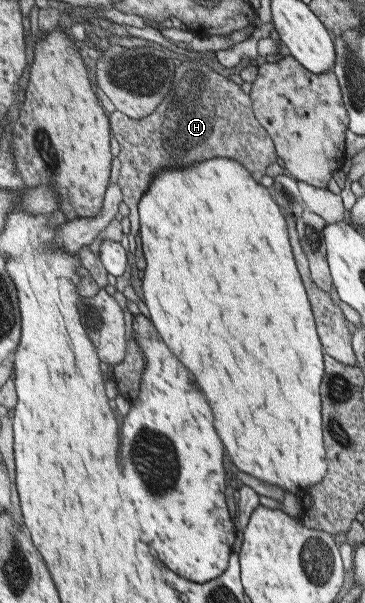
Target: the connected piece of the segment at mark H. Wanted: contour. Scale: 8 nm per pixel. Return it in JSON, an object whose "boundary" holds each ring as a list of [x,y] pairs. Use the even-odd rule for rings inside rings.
{"boundary":[[[189,58],[177,63],[172,90],[162,98],[162,101],[154,108],[154,111],[140,119],[130,119],[127,115],[114,110],[111,115],[111,130],[116,133],[116,141],[119,152],[116,158],[120,164],[119,178],[116,181],[121,191],[121,201],[128,206],[129,233],[127,234],[128,251],[135,252],[135,235],[139,233],[139,215],[137,206],[140,198],[151,184],[152,178],[162,170],[170,167],[185,167],[194,165],[216,157],[224,157],[240,163],[256,179],[264,175],[264,169],[276,161],[271,139],[266,137],[266,130],[262,129],[252,117],[250,111],[250,99],[246,93],[240,91],[238,83],[232,83],[224,79],[222,75],[206,67],[203,62]]]}

